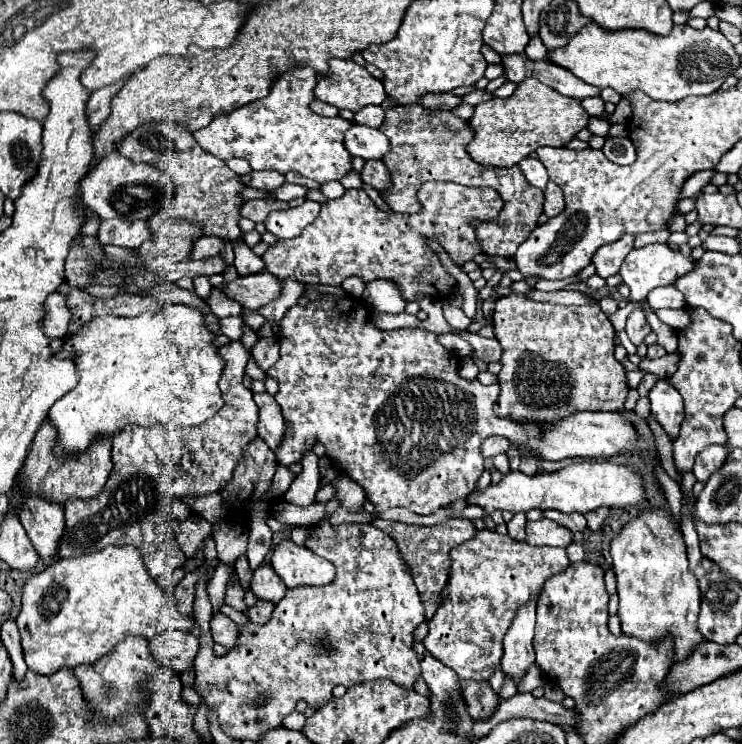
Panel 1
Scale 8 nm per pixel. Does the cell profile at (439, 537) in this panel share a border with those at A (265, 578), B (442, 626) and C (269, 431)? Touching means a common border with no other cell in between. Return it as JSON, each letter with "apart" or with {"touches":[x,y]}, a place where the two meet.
{"A":"apart","B":{"touches":[448,572]},"C":"apart"}

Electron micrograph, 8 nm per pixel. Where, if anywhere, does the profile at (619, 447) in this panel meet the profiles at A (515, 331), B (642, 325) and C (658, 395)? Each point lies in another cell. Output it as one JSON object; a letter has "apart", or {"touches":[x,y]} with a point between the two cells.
{"A":{"touches":[537,423]},"B":"apart","C":"apart"}

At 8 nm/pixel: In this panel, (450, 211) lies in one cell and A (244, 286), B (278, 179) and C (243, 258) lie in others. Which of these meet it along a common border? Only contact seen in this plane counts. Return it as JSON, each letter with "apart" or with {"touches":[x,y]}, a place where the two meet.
{"A":{"touches":[274,275]},"B":"apart","C":{"touches":[264,263]}}

